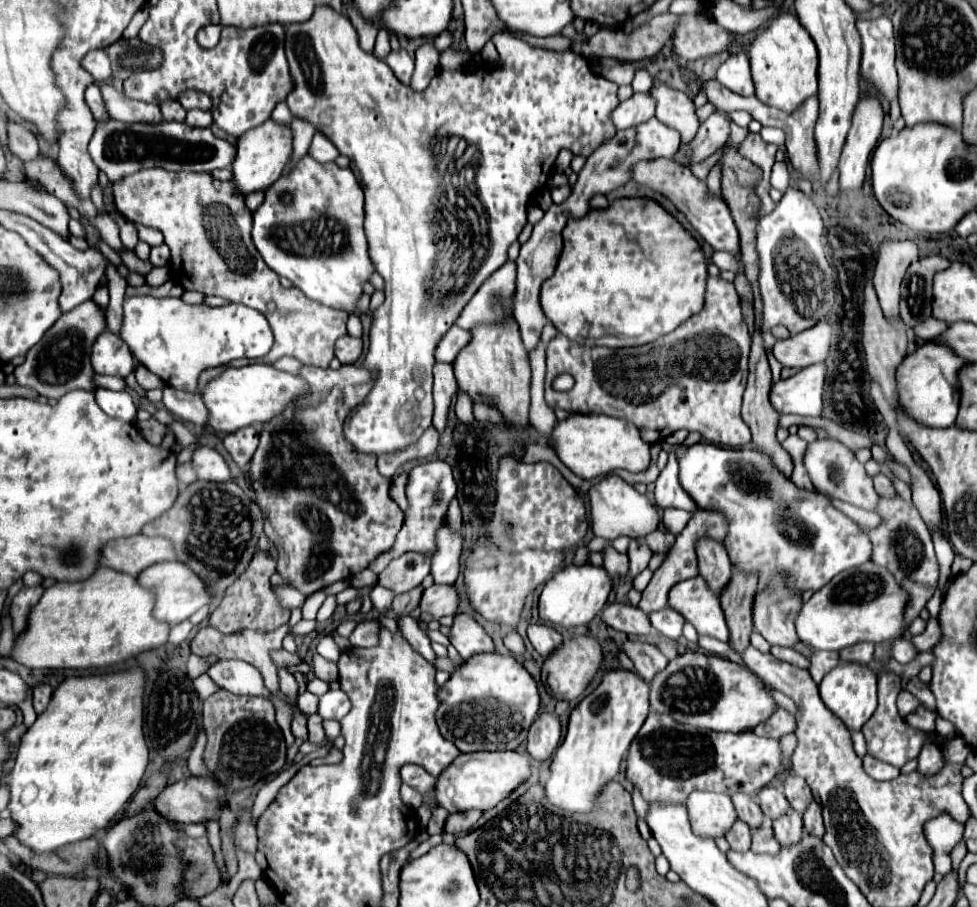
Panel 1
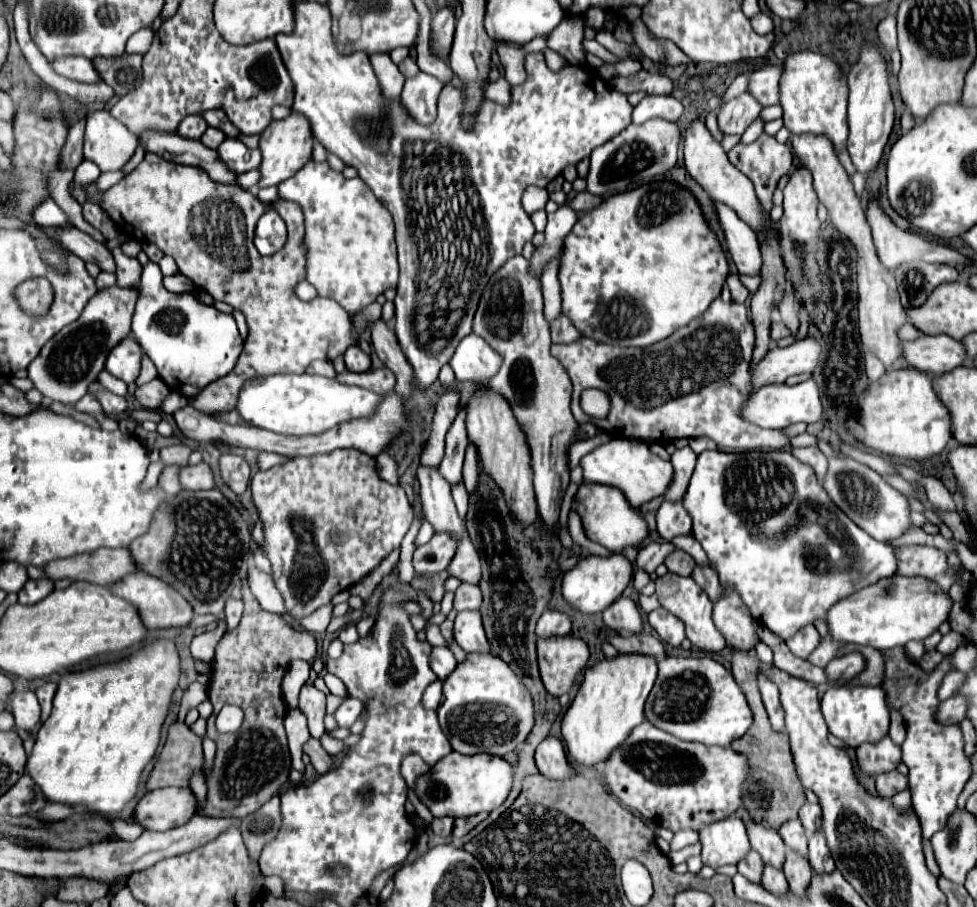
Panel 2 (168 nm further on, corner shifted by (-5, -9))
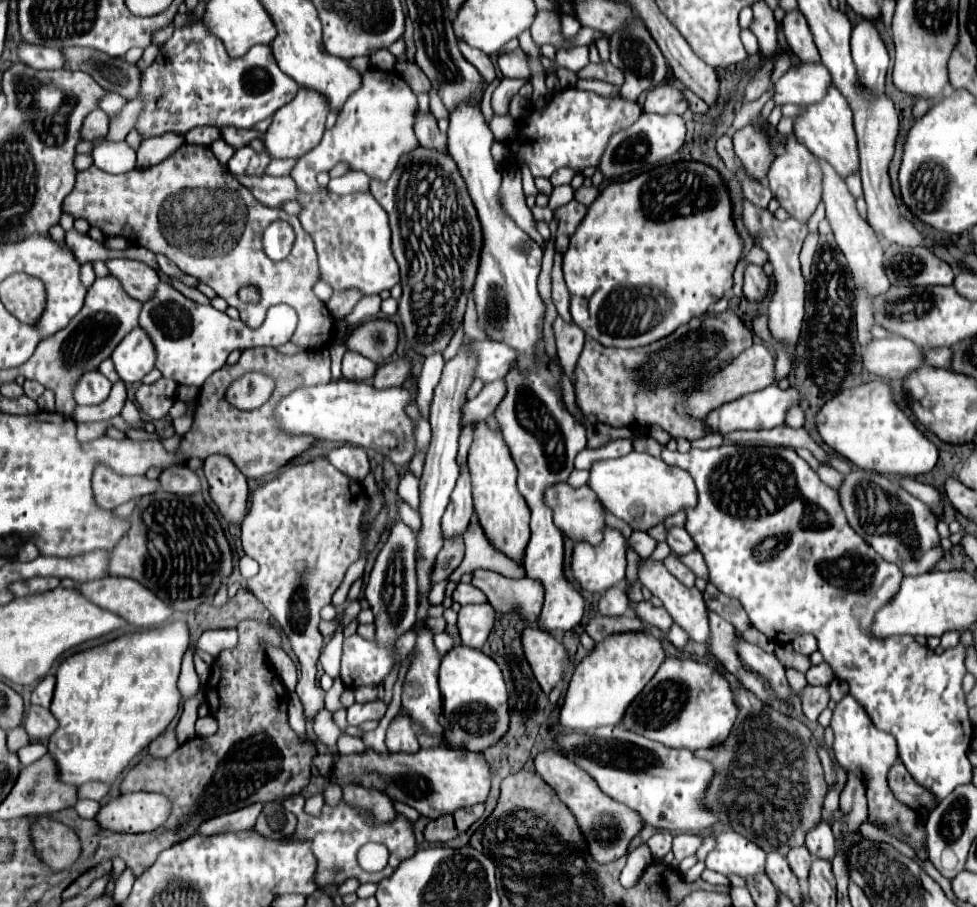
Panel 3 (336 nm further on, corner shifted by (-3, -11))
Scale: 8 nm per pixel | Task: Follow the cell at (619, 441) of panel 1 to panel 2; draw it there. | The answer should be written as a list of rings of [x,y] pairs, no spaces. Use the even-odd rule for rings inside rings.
[[[610,439],[608,443],[596,447],[594,451],[582,457],[580,467],[584,471],[586,481],[618,487],[620,491],[624,491],[630,505],[636,509],[642,503],[650,501],[652,497],[664,495],[674,473],[672,465],[668,461],[662,461],[658,455],[654,455],[646,443],[632,443],[628,439]]]

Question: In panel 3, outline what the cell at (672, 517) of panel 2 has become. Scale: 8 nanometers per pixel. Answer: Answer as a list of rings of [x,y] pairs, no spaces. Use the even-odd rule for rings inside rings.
[[[670,529],[668,531],[668,545],[672,549],[672,553],[676,555],[686,555],[686,553],[692,553],[696,549],[692,537],[686,533],[686,529]]]

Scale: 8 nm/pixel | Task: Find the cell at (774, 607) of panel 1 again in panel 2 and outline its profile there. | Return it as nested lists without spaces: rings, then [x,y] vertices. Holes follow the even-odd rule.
[[[814,625],[802,627],[794,637],[790,637],[790,639],[786,641],[788,649],[790,649],[796,657],[800,657],[800,659],[806,659],[806,657],[818,647],[818,643],[820,643],[820,635],[818,635],[818,631],[816,631]]]

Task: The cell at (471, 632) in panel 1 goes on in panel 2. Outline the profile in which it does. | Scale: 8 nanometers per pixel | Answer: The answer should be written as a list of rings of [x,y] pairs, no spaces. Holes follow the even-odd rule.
[[[462,611],[454,621],[454,641],[466,653],[490,653],[490,643],[484,635],[478,611]]]

